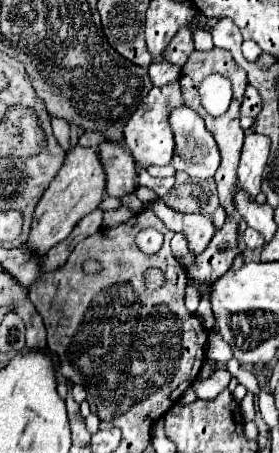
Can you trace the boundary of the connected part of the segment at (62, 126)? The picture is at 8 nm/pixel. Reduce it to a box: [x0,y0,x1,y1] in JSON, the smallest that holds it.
[51,117,71,151]

